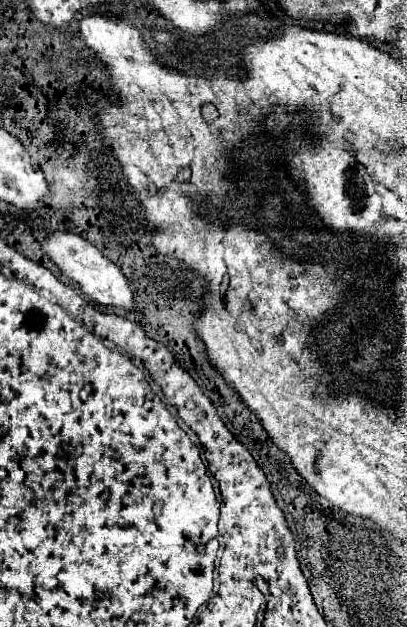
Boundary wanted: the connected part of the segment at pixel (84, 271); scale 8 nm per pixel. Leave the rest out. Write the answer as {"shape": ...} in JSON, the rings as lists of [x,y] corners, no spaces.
{"shape":[[[57,232],[57,234],[49,234],[43,242],[43,250],[49,254],[49,258],[61,268],[63,274],[67,274],[73,282],[77,282],[83,292],[97,304],[101,306],[119,306],[125,308],[129,312],[137,312],[135,308],[135,300],[133,300],[133,292],[127,284],[127,278],[123,276],[123,272],[101,254],[99,248],[95,248],[89,240],[75,236],[71,232]]]}

